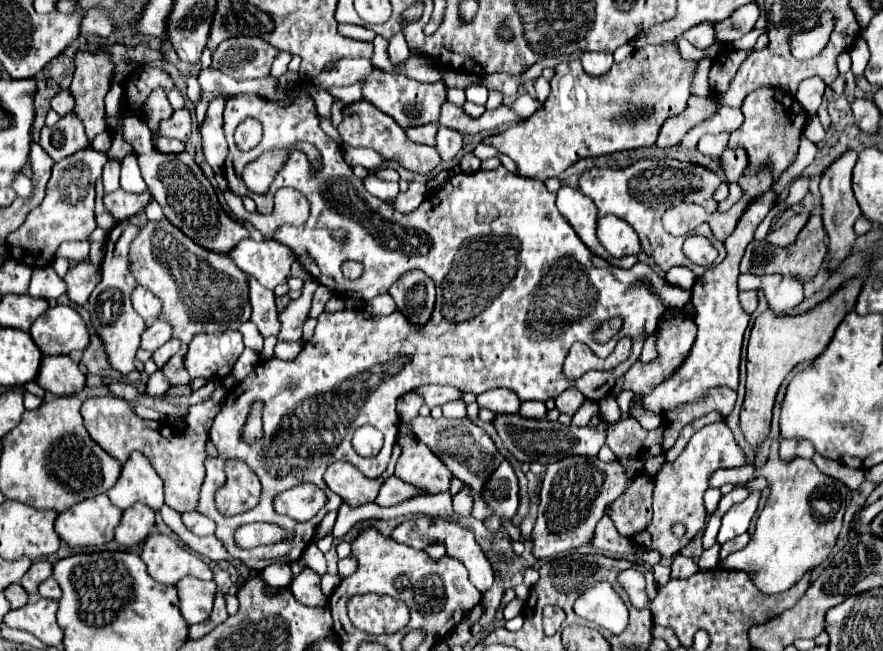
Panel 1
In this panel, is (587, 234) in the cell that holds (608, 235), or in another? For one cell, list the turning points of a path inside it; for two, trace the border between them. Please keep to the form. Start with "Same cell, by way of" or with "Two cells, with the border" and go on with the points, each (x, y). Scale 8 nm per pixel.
Two cells, with the border (599, 217), (596, 235), (610, 256), (619, 259), (637, 255)

